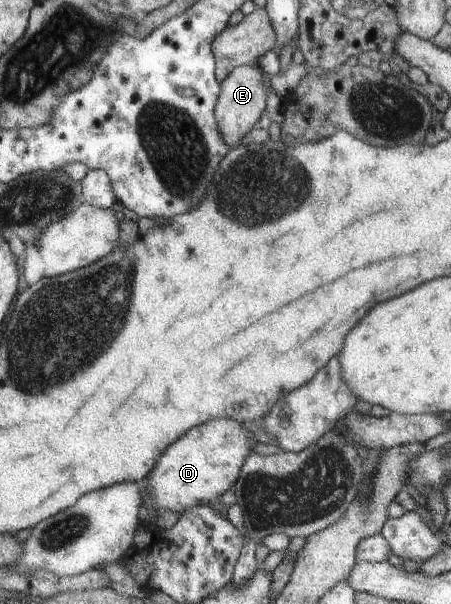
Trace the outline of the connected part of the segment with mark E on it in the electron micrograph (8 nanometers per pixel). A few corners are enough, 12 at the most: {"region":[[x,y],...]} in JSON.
{"region":[[237,66],[214,105],[223,142],[237,145],[265,108],[261,70]]}

